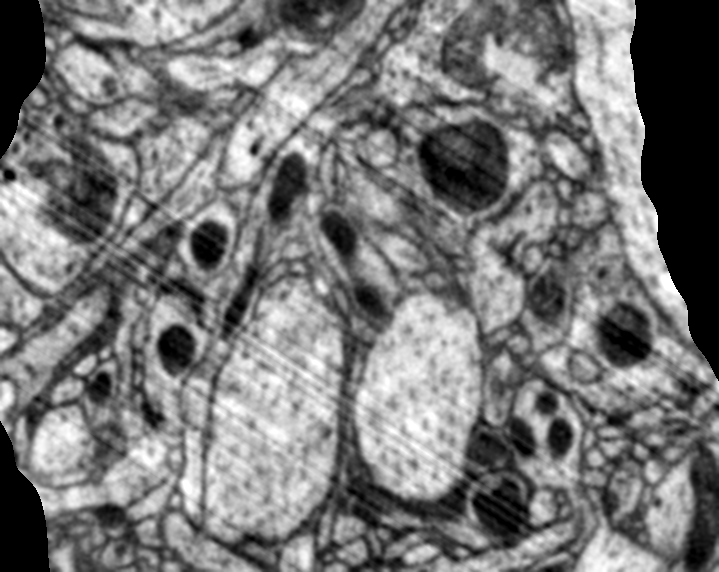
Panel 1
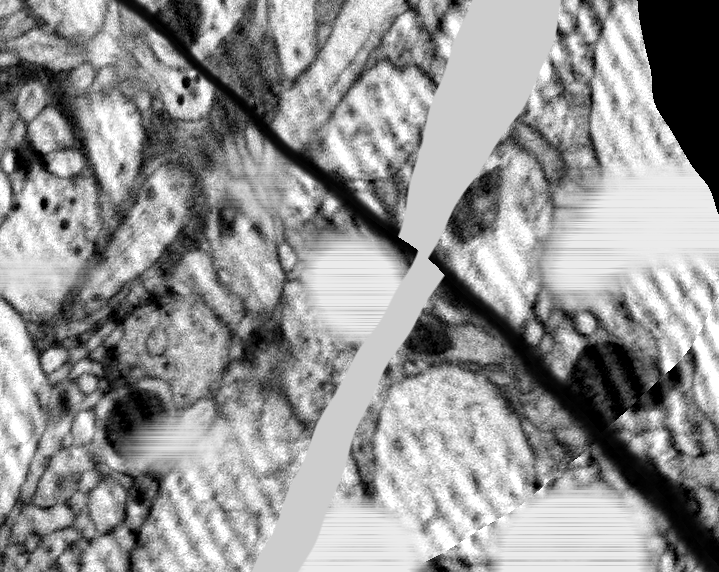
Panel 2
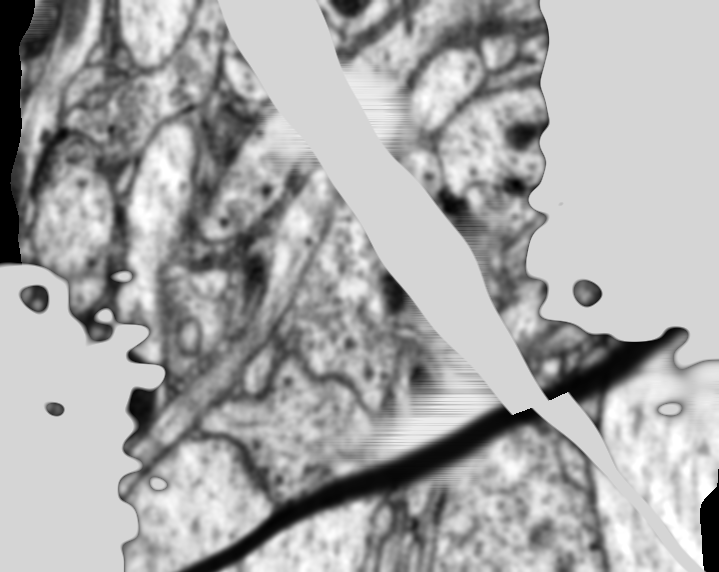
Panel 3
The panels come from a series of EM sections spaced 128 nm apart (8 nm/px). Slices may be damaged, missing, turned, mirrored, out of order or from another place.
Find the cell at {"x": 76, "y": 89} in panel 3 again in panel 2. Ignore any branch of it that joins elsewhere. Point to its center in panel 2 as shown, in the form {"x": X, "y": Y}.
{"x": 49, "y": 131}

